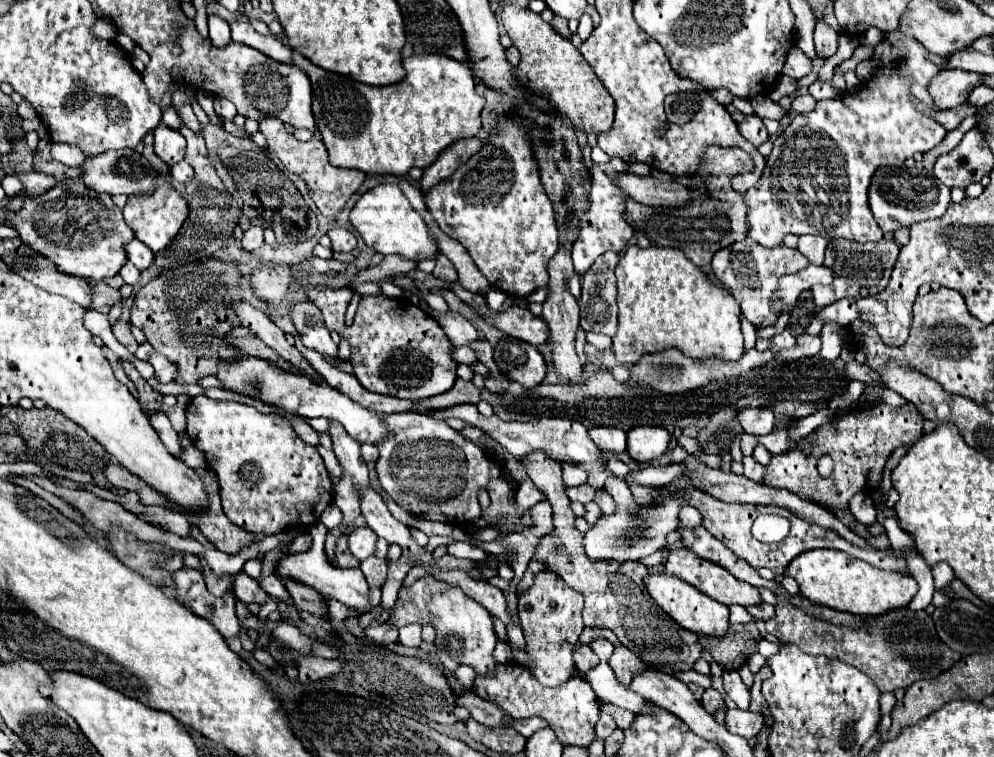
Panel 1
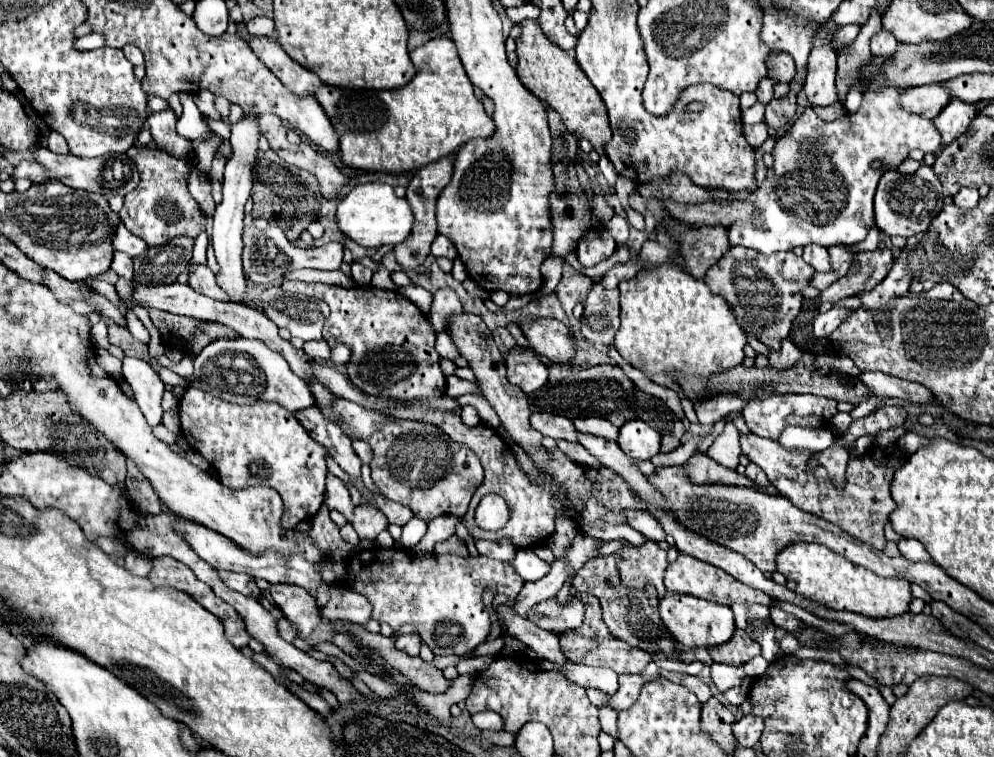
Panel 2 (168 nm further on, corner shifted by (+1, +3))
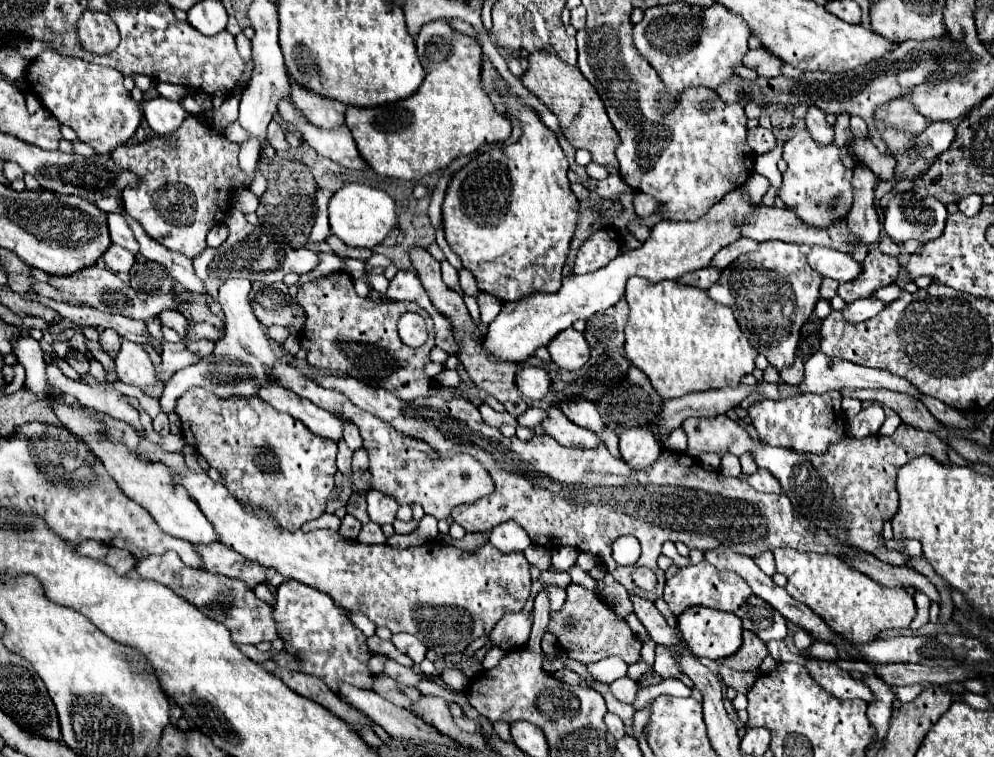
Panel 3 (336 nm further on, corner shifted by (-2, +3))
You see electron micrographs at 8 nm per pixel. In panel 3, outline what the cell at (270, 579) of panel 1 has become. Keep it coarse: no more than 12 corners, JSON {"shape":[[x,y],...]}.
{"shape":[[276,591],[278,637],[300,671],[372,689],[366,637],[326,593]]}

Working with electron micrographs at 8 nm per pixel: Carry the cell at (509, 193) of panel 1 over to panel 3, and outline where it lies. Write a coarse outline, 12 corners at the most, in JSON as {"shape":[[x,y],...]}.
{"shape":[[504,83],[516,143],[454,173],[444,235],[500,301],[556,293],[568,161]]}

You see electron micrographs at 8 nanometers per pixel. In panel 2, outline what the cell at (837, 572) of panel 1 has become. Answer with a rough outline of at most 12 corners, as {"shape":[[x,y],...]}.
{"shape":[[791,543],[777,571],[833,611],[897,617],[909,581],[879,577],[819,543]]}

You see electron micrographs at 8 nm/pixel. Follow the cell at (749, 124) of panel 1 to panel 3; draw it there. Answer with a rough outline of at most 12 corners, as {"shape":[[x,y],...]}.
{"shape":[[772,129],[748,131],[748,145],[756,155],[776,145]]}

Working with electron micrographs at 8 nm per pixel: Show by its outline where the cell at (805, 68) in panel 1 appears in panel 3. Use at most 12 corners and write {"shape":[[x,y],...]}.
{"shape":[[752,49],[744,65],[764,79],[782,75],[786,63],[768,49]]}

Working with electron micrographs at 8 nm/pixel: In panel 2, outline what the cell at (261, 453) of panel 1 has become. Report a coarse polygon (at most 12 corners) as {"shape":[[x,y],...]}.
{"shape":[[187,387],[181,433],[225,487],[273,487],[285,529],[325,499],[327,449],[285,407]]}

